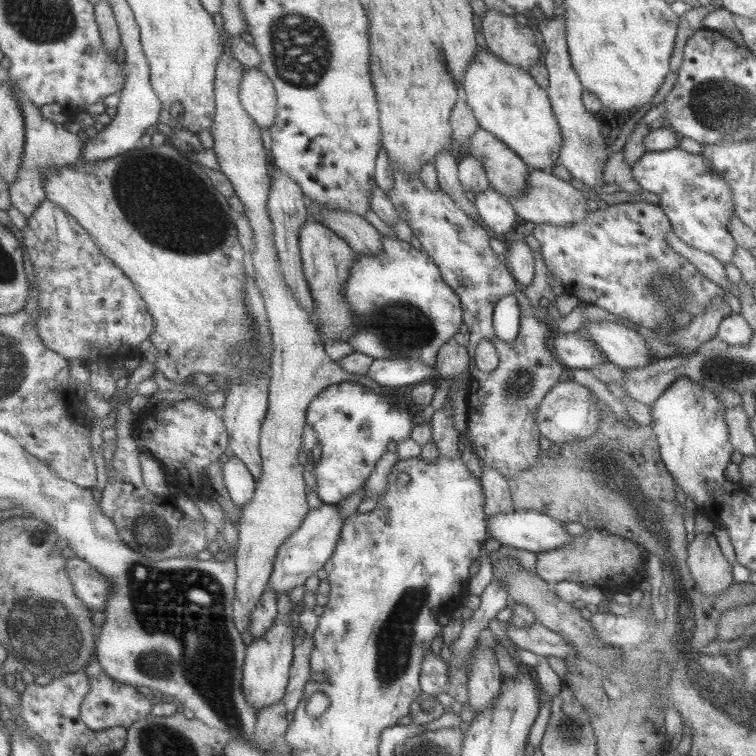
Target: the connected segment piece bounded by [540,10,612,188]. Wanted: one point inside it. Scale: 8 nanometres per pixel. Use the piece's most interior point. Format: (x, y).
(584, 152)

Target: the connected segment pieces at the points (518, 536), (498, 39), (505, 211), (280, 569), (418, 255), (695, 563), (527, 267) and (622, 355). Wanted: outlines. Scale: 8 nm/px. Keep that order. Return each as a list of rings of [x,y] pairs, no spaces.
[[[515,510],[512,514],[494,514],[490,516],[488,526],[492,534],[490,538],[500,541],[502,545],[536,553],[562,548],[573,539],[573,536],[566,531],[565,523],[538,511]]]
[[[487,10],[482,23],[487,48],[499,60],[524,72],[539,62],[540,49],[536,45],[535,32],[518,23],[514,16]]]
[[[486,189],[475,196],[475,208],[482,225],[498,236],[516,229],[516,211],[510,200],[503,194]]]
[[[323,503],[319,509],[312,510],[302,528],[297,530],[293,537],[286,541],[285,545],[282,545],[270,585],[275,588],[278,594],[289,595],[294,588],[305,585],[308,578],[317,576],[318,570],[325,568],[327,561],[333,556],[334,549],[337,548],[342,525],[344,525],[344,518],[340,516],[338,507],[338,503]]]
[[[383,236],[383,245],[380,254],[357,255],[355,265],[353,266],[353,270],[351,270],[351,276],[349,277],[349,280],[347,280],[347,284],[345,284],[344,299],[348,302],[348,306],[354,310],[354,314],[356,314],[356,326],[359,328],[358,333],[352,335],[352,337],[348,339],[348,344],[352,344],[355,351],[360,351],[368,356],[372,356],[373,360],[378,358],[384,358],[386,360],[396,360],[396,358],[422,360],[424,364],[428,364],[428,366],[434,370],[434,373],[436,372],[438,351],[440,351],[440,348],[450,341],[450,338],[453,338],[458,333],[458,329],[460,329],[463,324],[461,300],[454,293],[454,290],[444,282],[443,276],[440,274],[436,263],[429,257],[429,254],[426,251],[414,249],[410,243],[398,238],[391,239],[390,237]]]
[[[696,533],[687,551],[690,575],[704,596],[715,596],[735,583],[733,566],[722,555],[713,533]]]
[[[514,236],[506,254],[506,263],[510,264],[509,271],[522,288],[528,286],[534,278],[534,257],[530,249],[524,239],[519,240]]]
[[[586,321],[582,329],[588,331],[588,338],[600,346],[610,363],[622,369],[640,369],[659,360],[638,331],[620,323]]]

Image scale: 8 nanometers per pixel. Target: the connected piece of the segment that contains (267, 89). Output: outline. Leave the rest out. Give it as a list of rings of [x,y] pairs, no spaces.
[[[248,68],[242,83],[242,104],[263,128],[277,124],[279,96],[273,78],[260,68]]]

